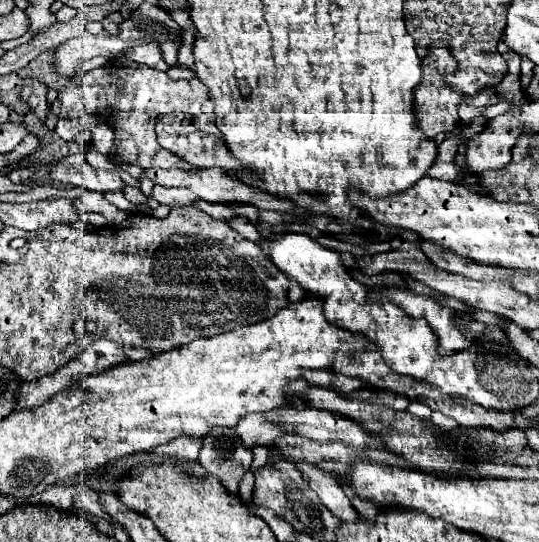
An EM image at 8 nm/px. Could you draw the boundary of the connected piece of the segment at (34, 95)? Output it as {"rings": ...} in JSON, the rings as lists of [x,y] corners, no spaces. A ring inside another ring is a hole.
{"rings":[[[26,81],[22,87],[22,99],[30,105],[32,113],[40,119],[46,121],[48,117],[48,101],[46,101],[46,85],[38,81]]]}

